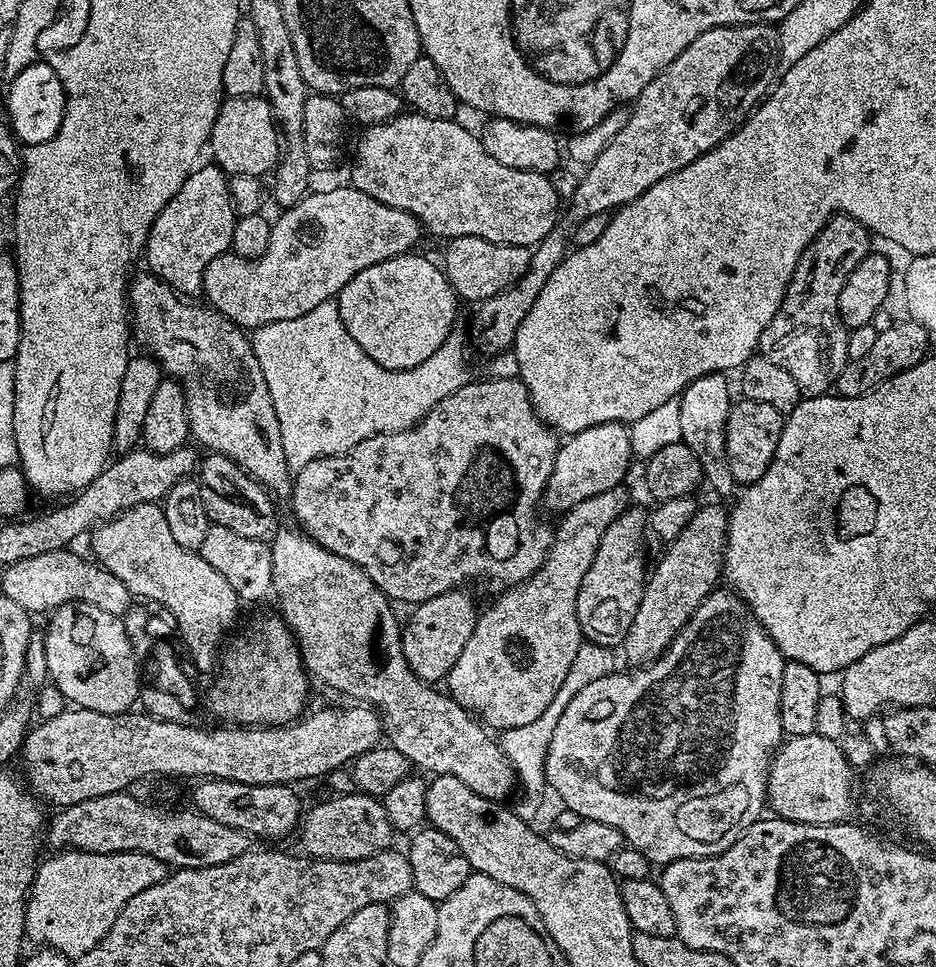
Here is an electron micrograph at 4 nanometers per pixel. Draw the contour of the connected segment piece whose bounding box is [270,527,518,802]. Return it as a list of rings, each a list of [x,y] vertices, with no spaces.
[[[295,527],[292,528],[285,532],[277,531],[271,537],[274,558],[272,587],[275,599],[280,599],[279,615],[296,638],[309,677],[313,681],[321,680],[326,687],[333,688],[336,692],[353,696],[356,699],[353,701],[375,708],[380,714],[382,732],[387,743],[397,748],[407,758],[409,765],[416,767],[417,764],[421,773],[453,776],[458,778],[458,782],[470,786],[474,794],[482,794],[482,798],[507,801],[512,787],[514,790],[518,784],[512,764],[504,756],[499,743],[488,737],[489,729],[477,717],[453,700],[451,695],[443,691],[440,693],[436,689],[439,687],[420,680],[414,670],[410,670],[400,641],[402,624],[399,619],[396,621],[396,616],[392,613],[393,605],[384,591],[354,562],[318,546],[318,542],[308,539]]]

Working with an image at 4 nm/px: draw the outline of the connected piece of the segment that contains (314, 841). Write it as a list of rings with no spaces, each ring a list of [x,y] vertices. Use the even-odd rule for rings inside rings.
[[[363,794],[333,795],[305,811],[298,828],[299,851],[313,860],[361,860],[385,851],[394,837],[390,818],[377,797]]]

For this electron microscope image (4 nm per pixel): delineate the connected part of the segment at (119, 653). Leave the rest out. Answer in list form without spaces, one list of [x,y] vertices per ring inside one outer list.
[[[73,602],[57,608],[47,620],[48,629],[42,632],[46,646],[46,666],[51,683],[63,694],[65,701],[76,708],[98,710],[102,714],[129,711],[137,703],[142,682],[140,672],[136,669],[138,657],[132,650],[121,617],[106,614],[106,610],[98,610],[98,606]]]

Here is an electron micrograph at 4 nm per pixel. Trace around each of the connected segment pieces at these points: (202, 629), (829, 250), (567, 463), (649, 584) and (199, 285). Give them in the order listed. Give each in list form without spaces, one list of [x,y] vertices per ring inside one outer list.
[[[159,503],[134,506],[113,520],[97,524],[90,539],[95,563],[114,574],[118,582],[126,582],[126,590],[130,590],[133,597],[145,596],[161,604],[176,619],[176,628],[197,670],[208,672],[212,668],[213,671],[218,656],[215,648],[221,647],[224,631],[235,622],[242,601],[230,590],[230,582],[226,582],[206,558],[178,546],[174,534],[170,534],[163,507]]]
[[[837,214],[829,220],[810,246],[798,258],[786,294],[770,318],[770,326],[762,330],[759,355],[782,366],[794,382],[798,382],[801,397],[827,396],[833,391],[836,379],[848,365],[847,342],[849,329],[840,320],[838,294],[850,278],[850,270],[862,262],[870,251],[870,233],[854,218]]]
[[[606,422],[573,432],[565,440],[568,441],[557,447],[554,470],[550,470],[542,501],[545,509],[548,507],[557,514],[569,512],[578,502],[586,502],[586,498],[594,498],[594,494],[602,494],[602,490],[621,487],[628,467],[634,463],[630,434],[625,425]]]
[[[720,504],[699,505],[690,522],[680,529],[679,534],[665,548],[666,552],[655,566],[653,572],[649,573],[645,581],[642,601],[638,604],[638,611],[630,622],[630,628],[626,632],[626,638],[622,645],[627,660],[633,667],[643,667],[651,664],[668,648],[670,642],[680,632],[682,626],[693,616],[694,610],[701,602],[717,591],[719,580],[722,580],[722,569],[724,567],[724,548],[728,545],[728,513],[729,509]]]
[[[207,163],[193,168],[182,182],[182,190],[162,206],[162,214],[154,218],[142,249],[143,259],[148,259],[147,271],[184,298],[195,297],[192,295],[203,289],[206,266],[231,249],[238,219],[232,207],[229,177],[215,163]]]

